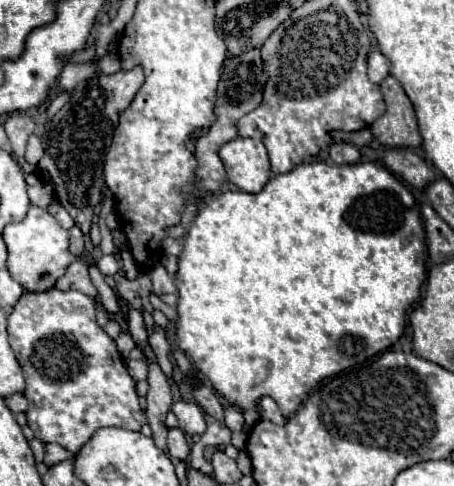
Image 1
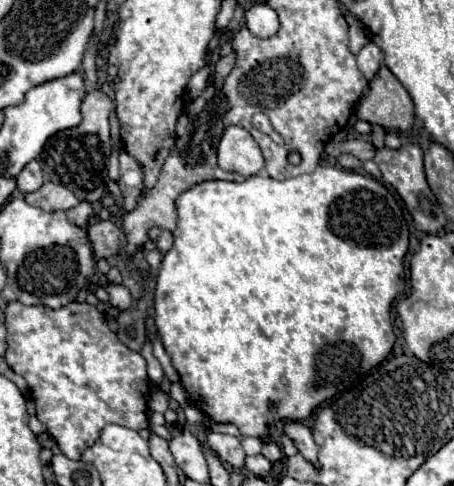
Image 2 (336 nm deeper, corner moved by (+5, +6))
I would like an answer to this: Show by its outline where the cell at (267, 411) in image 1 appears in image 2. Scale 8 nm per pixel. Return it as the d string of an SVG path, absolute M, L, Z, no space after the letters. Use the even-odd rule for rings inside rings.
M287 422L285 424L285 434L293 440L293 444L299 450L299 454L307 462L311 462L315 468L319 468L319 462L317 462L317 444L313 440L313 434L311 434L309 426L305 426L301 422Z

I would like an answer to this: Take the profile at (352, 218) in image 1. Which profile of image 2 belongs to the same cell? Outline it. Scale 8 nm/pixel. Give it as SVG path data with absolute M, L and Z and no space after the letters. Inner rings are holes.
M317 166L311 174L299 174L295 178L287 178L287 180L273 180L271 176L267 174L257 174L257 176L251 176L247 178L245 182L223 182L223 180L211 180L211 182L201 182L201 184L195 184L193 188L189 188L187 192L183 192L179 198L177 198L177 210L179 210L179 218L177 218L177 228L175 228L175 242L173 242L173 248L165 254L163 262L161 262L161 268L159 268L159 274L157 274L157 284L155 284L155 300L153 300L153 308L155 308L155 326L157 326L157 332L159 332L159 338L165 346L165 350L169 352L171 360L173 360L173 366L175 370L179 372L179 380L189 396L189 402L199 408L203 414L207 414L213 422L217 424L235 424L239 428L239 434L241 436L253 436L253 438L267 438L269 436L269 428L279 422L279 420L293 420L293 422L303 422L307 420L313 410L317 406L321 406L325 400L333 398L335 394L343 392L349 382L355 378L355 376L361 376L361 374L367 374L373 366L381 364L393 350L393 344L395 344L395 334L393 334L393 326L391 326L391 302L405 290L405 282L403 282L403 256L407 254L407 246L409 246L409 232L405 228L405 218L403 218L403 210L401 206L397 204L395 196L385 188L381 186L377 180L373 180L371 176L363 176L363 174L357 174L357 172L347 172L347 170L341 170L341 168L335 168L335 166Z

